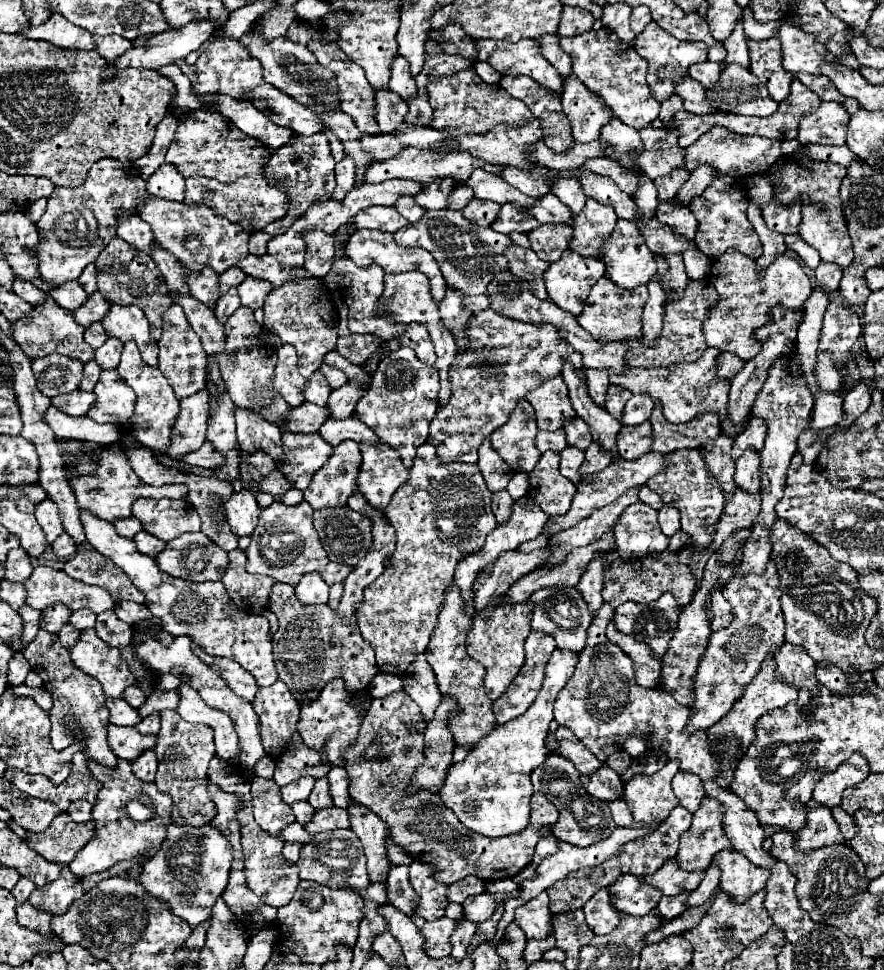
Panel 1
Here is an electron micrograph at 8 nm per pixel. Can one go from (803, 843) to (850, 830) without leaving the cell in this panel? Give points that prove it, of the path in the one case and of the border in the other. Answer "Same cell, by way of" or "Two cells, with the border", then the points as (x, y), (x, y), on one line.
Two cells, with the border (831, 809), (831, 813), (834, 817), (834, 820), (838, 823), (839, 829), (842, 831), (844, 838), (846, 838), (846, 840), (848, 841)

